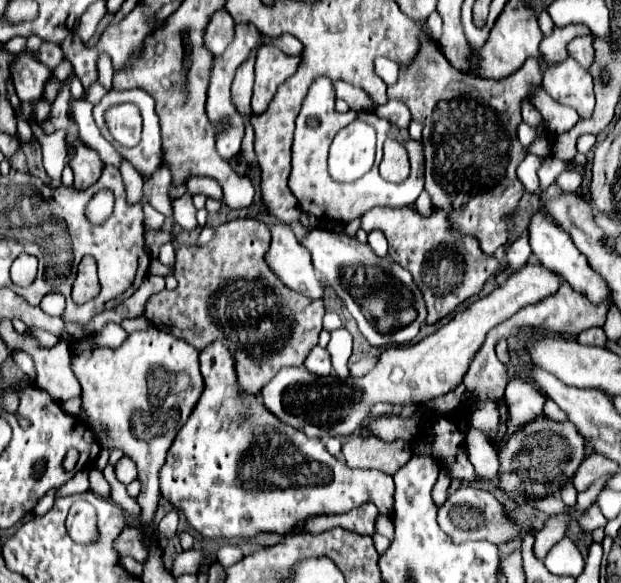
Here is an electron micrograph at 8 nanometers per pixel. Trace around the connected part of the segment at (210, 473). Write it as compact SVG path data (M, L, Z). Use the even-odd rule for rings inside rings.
M213 341L205 345L199 351L199 359L201 359L201 375L203 375L203 393L187 425L183 425L183 429L177 433L167 453L167 461L159 473L161 495L187 515L195 531L199 531L203 537L225 537L225 539L247 541L265 531L285 535L299 521L305 521L307 517L315 513L347 513L355 507L361 507L363 503L373 503L381 515L393 513L395 485L393 485L391 475L383 471L375 471L375 469L349 469L345 461L333 457L319 439L311 439L303 431L293 429L285 425L283 421L279 421L265 407L261 395L243 393L237 381L235 357L221 341ZM263 425L271 425L271 429L279 429L279 433L287 433L287 437L295 441L295 449L299 449L303 457L311 457L311 461L319 461L319 465L327 465L327 473L331 473L331 477L327 477L327 485L291 485L291 489L263 489L263 493L259 493L259 489L255 489L255 493L247 493L247 489L239 489L239 485L235 485L235 461L239 461L239 453L243 453L243 449L251 445L251 437L255 437L255 433L259 433Z

